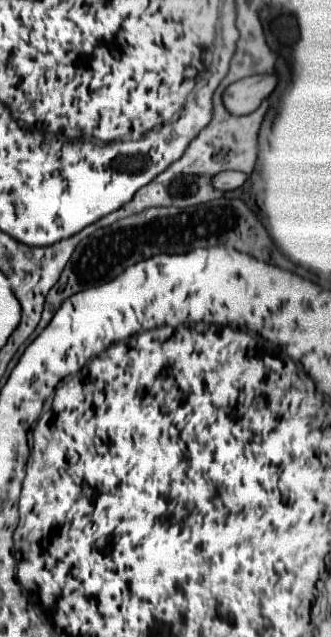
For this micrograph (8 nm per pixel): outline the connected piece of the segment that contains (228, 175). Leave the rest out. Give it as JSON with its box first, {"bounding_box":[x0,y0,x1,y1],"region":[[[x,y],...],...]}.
{"bounding_box":[211,172,247,192],"region":[[[221,172],[211,178],[211,186],[221,192],[227,192],[227,190],[239,188],[245,180],[247,180],[247,174],[243,174],[243,172]]]}

